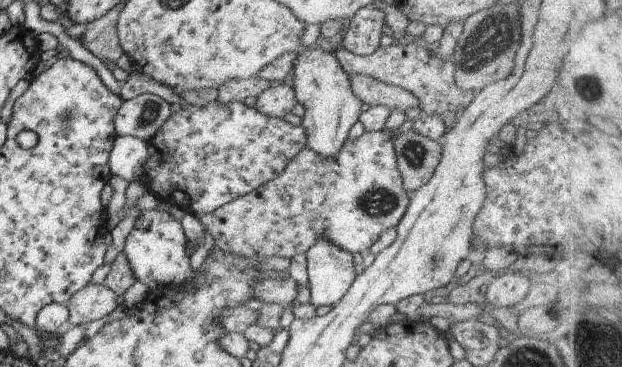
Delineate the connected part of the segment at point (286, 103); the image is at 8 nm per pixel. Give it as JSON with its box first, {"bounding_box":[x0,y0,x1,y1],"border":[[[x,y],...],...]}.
{"bounding_box":[254,84,296,118],"border":[[[283,84],[280,86],[269,86],[257,98],[254,110],[268,117],[283,118],[285,114],[290,113],[296,104],[292,87]]]}

